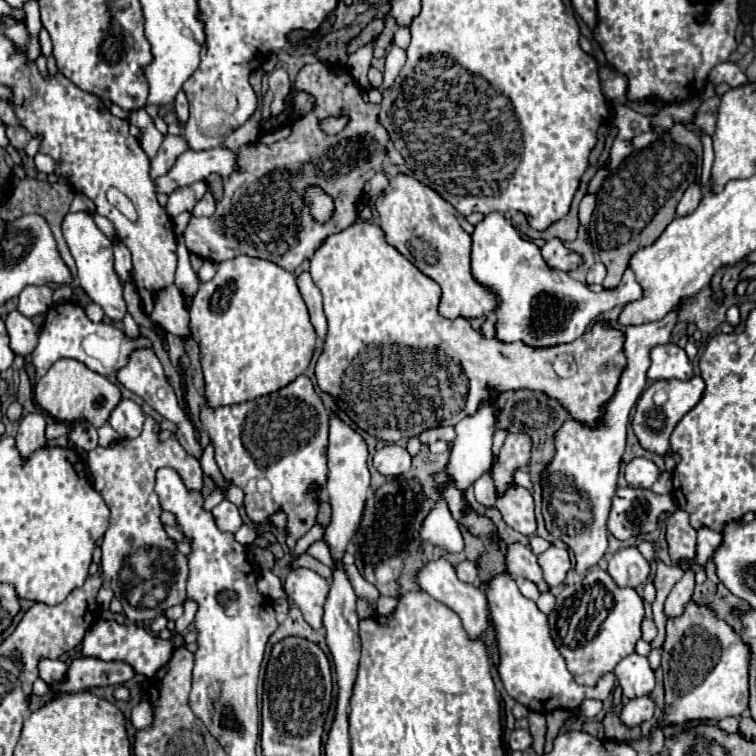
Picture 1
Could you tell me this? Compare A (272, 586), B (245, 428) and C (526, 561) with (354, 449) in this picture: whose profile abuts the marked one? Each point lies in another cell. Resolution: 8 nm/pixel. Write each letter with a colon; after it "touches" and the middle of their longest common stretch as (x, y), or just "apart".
A: apart
B: touches (326, 452)
C: apart

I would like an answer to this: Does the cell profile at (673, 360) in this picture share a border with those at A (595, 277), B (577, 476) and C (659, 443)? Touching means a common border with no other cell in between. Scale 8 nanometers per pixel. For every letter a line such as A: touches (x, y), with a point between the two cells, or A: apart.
A: apart
B: touches (650, 357)
C: touches (675, 378)

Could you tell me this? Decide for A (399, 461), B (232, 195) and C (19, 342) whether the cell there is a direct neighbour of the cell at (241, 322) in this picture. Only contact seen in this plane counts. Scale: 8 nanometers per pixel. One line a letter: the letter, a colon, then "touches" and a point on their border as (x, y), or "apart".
A: apart
B: touches (259, 258)
C: apart

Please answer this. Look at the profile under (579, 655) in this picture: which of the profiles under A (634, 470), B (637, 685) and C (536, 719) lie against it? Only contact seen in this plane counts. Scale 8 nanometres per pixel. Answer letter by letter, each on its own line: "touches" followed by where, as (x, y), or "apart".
A: apart
B: touches (621, 659)
C: apart

